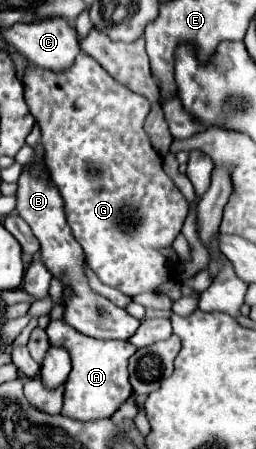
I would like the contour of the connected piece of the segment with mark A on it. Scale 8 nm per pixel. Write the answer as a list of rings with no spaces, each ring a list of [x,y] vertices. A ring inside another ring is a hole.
[[[62,319],[50,321],[46,333],[50,345],[66,349],[72,359],[72,371],[64,385],[64,407],[60,413],[76,421],[96,421],[112,417],[112,413],[132,395],[132,385],[128,381],[128,359],[136,353],[136,347],[128,341],[100,341],[86,337],[68,327]]]

